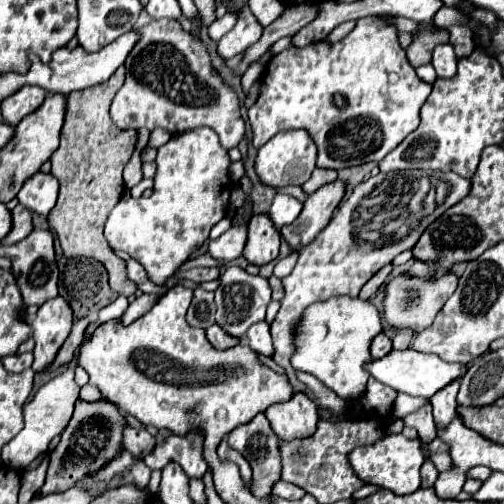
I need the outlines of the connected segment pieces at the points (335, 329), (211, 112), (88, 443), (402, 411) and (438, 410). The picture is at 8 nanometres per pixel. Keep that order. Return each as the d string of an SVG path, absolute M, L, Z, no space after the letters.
M334 296L330 300L312 304L310 308L304 310L302 318L294 326L294 354L290 358L290 364L296 372L306 372L318 378L326 388L334 390L342 400L358 400L366 392L366 380L368 380L368 370L366 364L370 364L374 358L370 356L370 342L374 336L382 332L382 322L378 310L368 302L360 298L350 298L350 296Z
M154 20L138 30L140 40L128 54L126 82L112 100L112 120L118 128L166 128L180 134L208 126L230 150L244 136L244 120L234 90L210 66L210 56L200 40L194 40L174 20Z
M76 402L74 416L66 430L62 432L60 444L54 448L50 466L46 472L46 482L40 488L40 494L52 494L52 492L62 492L74 486L76 480L82 480L84 476L90 476L92 472L98 472L116 456L118 448L122 446L122 430L126 428L126 420L118 412L116 406L110 402Z
M398 393L393 407L393 414L397 418L412 413L428 402L422 397L413 397L404 393Z
M458 382L448 384L448 388L444 388L444 392L438 392L430 400L434 406L434 422L442 430L448 428L448 424L456 416L456 394L458 394Z

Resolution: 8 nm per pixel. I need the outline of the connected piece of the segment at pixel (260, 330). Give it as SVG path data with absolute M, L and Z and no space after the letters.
M266 322L254 324L252 328L248 328L246 332L246 342L248 346L262 354L262 356L272 356L274 354L274 346L272 346L272 336L270 336L270 326Z

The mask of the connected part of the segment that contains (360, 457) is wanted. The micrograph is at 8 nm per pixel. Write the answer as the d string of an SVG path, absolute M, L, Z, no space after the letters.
M388 434L380 442L354 448L354 452L348 454L350 466L354 468L356 476L364 484L376 484L376 486L392 490L397 495L411 494L420 488L420 467L424 460L422 444L416 438L414 440L406 438L404 434Z

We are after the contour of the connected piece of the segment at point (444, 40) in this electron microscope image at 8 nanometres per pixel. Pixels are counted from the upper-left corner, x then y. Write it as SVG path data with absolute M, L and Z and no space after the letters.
M422 24L418 34L414 34L413 42L408 48L408 60L414 68L422 66L422 64L428 64L430 58L432 58L432 50L438 46L438 44L448 44L448 32L446 30L432 30L434 26L426 26Z

